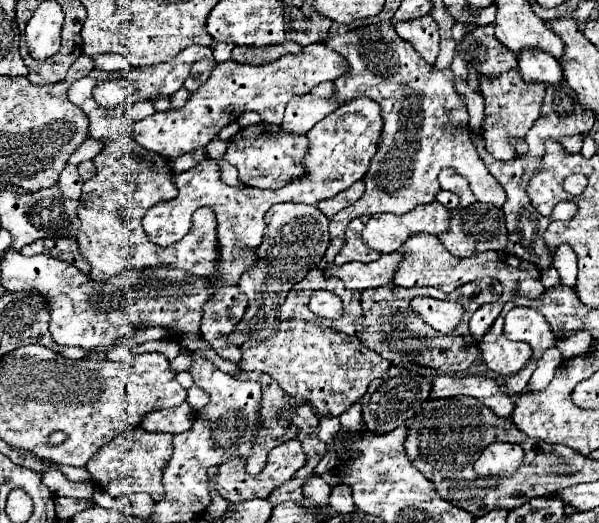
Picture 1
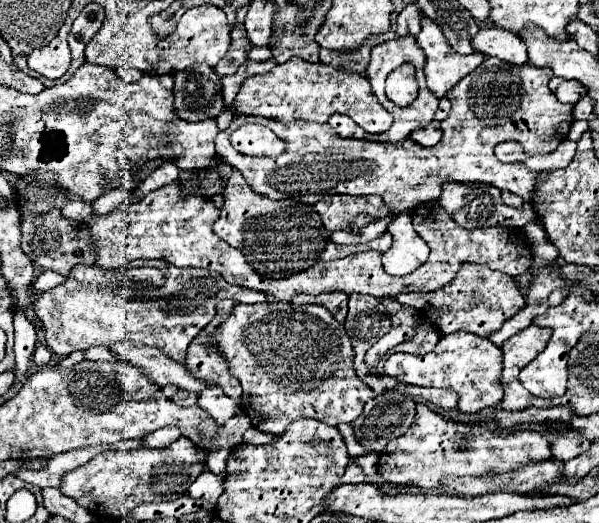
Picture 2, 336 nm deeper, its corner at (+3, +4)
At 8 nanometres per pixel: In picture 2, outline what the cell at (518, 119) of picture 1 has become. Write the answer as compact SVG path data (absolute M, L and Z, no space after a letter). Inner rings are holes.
M485 58L477 70L467 74L449 94L451 116L441 124L443 138L433 148L417 148L411 138L401 142L367 142L355 138L341 138L329 124L317 122L277 122L259 116L237 114L231 126L215 140L217 154L237 168L249 186L271 200L297 200L303 204L315 204L321 194L349 194L369 196L377 194L385 200L393 214L401 214L417 204L437 200L441 194L441 182L485 182L499 190L509 190L525 202L533 198L537 190L539 172L527 170L525 164L503 164L495 158L493 148L499 142L515 140L525 148L527 156L549 154L563 142L573 122L573 104L561 104L549 90L553 72L531 64L515 66L497 58ZM243 124L265 124L277 138L287 142L287 152L277 158L253 158L243 156L231 148L229 136Z

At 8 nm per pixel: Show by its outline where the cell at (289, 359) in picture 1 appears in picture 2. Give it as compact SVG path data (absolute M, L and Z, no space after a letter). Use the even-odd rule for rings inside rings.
M291 302L235 304L231 316L213 332L213 344L225 358L229 372L243 386L241 410L251 418L253 428L259 432L279 436L297 416L309 416L329 426L343 422L351 424L361 416L363 406L375 398L373 390L361 382L353 370L353 346L343 324L339 324L323 306L295 306Z

